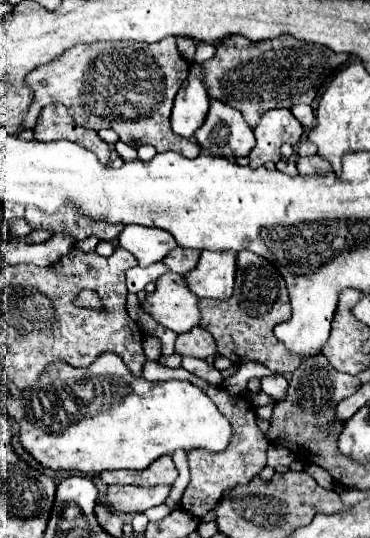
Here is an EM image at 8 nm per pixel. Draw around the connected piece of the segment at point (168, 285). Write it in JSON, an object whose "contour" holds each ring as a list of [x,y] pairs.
{"contour":[[[168,272],[164,278],[158,278],[156,290],[148,294],[140,306],[158,324],[176,334],[184,334],[194,328],[200,318],[198,298],[188,290],[184,278],[176,272]]]}

